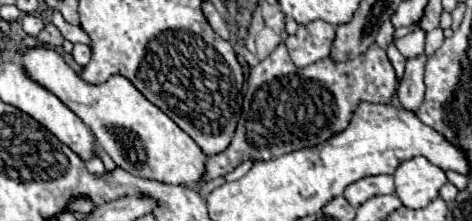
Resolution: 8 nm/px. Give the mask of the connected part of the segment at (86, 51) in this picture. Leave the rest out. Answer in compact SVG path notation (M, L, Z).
M75 43L73 47L73 57L79 65L87 65L89 59L91 59L91 47L89 45L81 45L81 43Z

